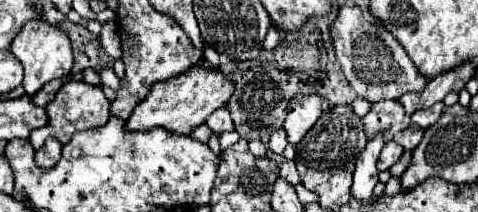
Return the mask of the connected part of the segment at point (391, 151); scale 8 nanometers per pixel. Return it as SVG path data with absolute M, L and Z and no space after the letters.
M394 140L386 142L386 146L382 148L380 158L378 158L378 170L388 170L402 156L402 152L404 152L404 148L398 142L394 142Z

